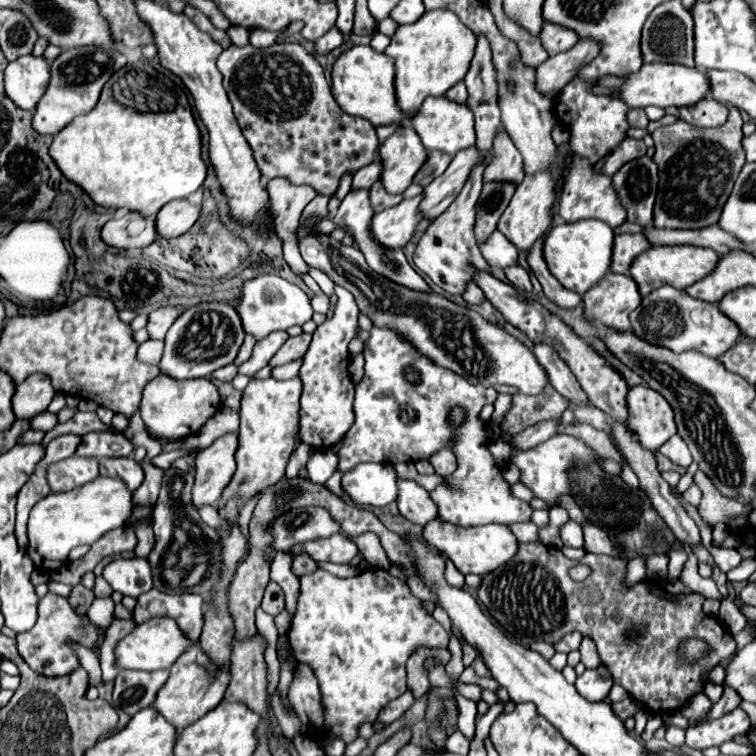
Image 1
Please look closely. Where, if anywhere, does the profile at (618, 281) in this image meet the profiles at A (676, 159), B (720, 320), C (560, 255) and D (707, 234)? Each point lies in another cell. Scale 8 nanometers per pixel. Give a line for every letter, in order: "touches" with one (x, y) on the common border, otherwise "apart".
A: apart
B: touches (631, 312)
C: touches (596, 283)
D: apart

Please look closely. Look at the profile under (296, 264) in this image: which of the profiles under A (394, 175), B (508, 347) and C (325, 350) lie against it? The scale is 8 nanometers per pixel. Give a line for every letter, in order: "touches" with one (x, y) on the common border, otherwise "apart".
A: apart
B: touches (301, 254)
C: apart

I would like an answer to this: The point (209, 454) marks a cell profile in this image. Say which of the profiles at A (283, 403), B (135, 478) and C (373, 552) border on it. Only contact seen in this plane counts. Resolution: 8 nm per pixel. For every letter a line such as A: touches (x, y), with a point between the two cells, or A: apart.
A: touches (234, 471)
B: apart
C: apart

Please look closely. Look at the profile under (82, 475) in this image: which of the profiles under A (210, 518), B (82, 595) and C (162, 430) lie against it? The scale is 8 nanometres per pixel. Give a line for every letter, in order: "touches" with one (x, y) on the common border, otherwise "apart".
A: apart
B: apart
C: apart

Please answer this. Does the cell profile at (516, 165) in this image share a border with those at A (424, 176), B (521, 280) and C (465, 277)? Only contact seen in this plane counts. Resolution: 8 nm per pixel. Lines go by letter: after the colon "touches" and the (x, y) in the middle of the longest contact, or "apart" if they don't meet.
A: apart
B: apart
C: touches (482, 173)

